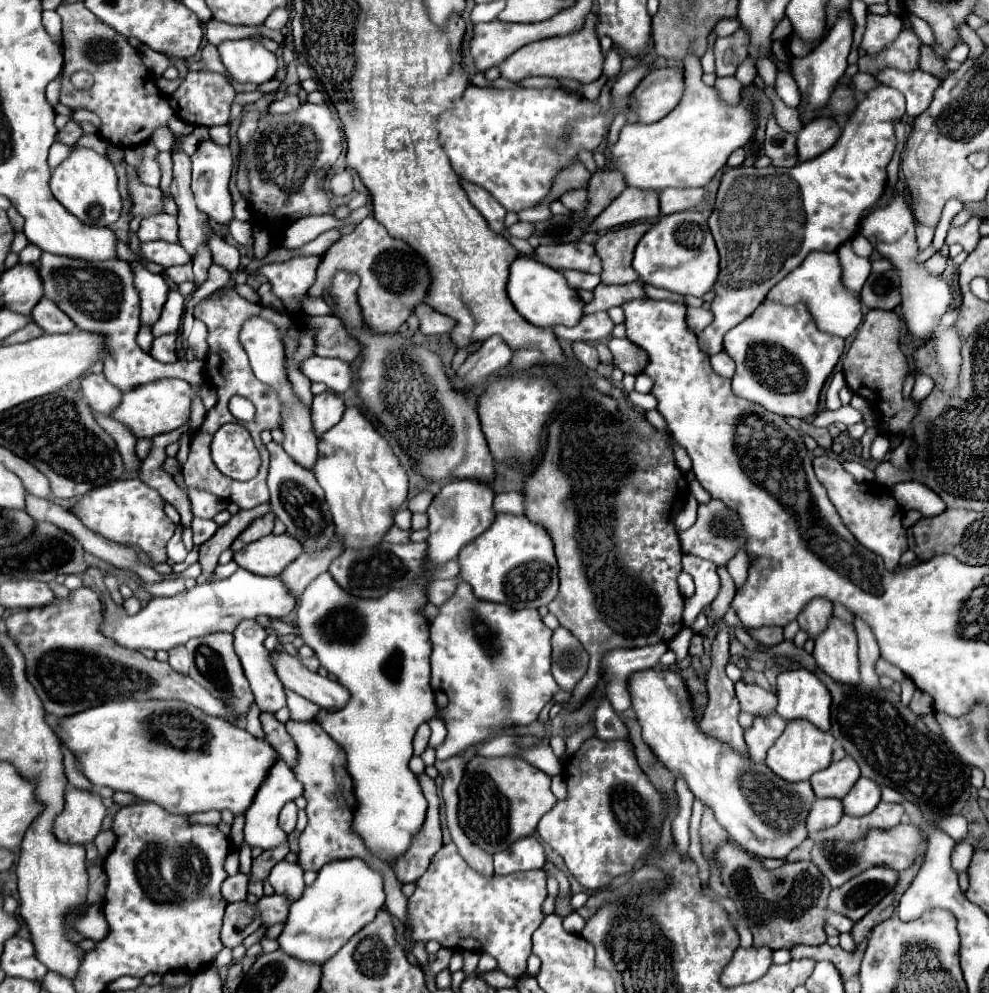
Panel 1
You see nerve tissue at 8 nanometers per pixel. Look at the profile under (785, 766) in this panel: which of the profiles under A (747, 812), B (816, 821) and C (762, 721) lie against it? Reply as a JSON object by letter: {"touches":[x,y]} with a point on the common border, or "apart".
{"A":{"touches":[780,776]},"B":"apart","C":{"touches":[775,741]}}

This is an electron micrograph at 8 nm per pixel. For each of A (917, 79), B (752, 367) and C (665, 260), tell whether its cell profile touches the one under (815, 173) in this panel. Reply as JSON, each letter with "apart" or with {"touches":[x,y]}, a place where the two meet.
{"A":{"touches":[899,92]},"B":{"touches":[738,324]},"C":{"touches":[716,249]}}

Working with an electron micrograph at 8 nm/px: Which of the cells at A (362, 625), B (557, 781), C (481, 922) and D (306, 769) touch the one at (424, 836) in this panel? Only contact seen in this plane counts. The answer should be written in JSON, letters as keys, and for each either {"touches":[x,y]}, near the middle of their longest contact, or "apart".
{"A":{"touches":[423,823]},"B":"apart","C":{"touches":[429,864]},"D":{"touches":[396,876]}}

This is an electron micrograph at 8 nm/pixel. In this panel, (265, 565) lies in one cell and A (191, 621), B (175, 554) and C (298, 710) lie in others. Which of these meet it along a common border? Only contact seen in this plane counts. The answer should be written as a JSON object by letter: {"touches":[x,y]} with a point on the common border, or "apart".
{"A":{"touches":[258,574]},"B":"apart","C":"apart"}

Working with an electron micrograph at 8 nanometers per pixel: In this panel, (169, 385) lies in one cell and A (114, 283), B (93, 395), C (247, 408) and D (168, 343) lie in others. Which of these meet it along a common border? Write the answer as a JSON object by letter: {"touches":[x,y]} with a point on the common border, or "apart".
{"A":{"touches":[158,381]},"B":{"touches":[119,404]},"C":"apart","D":"apart"}

